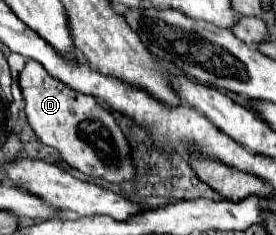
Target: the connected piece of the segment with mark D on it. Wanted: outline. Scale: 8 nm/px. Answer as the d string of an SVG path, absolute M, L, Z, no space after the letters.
M28 62L22 70L20 88L26 100L26 120L30 128L42 144L56 148L68 166L112 184L134 180L136 164L132 160L132 148L126 144L126 136L114 116L100 106L96 98L72 90L64 82L52 78L44 66L34 62Z

